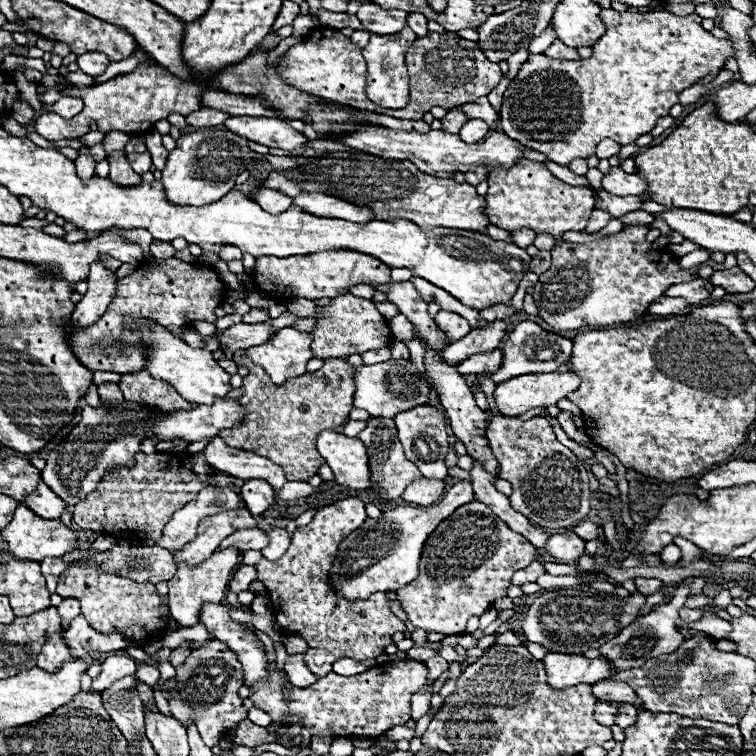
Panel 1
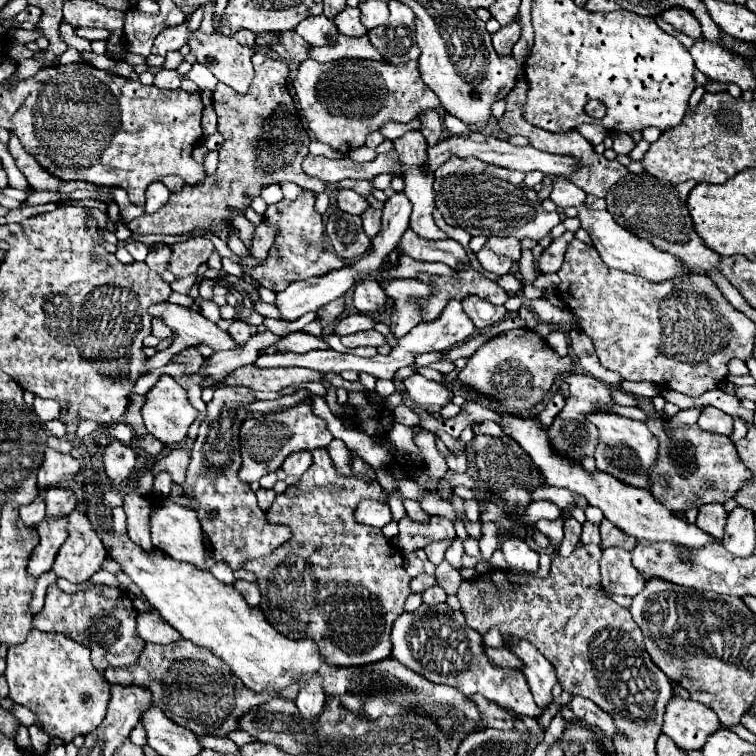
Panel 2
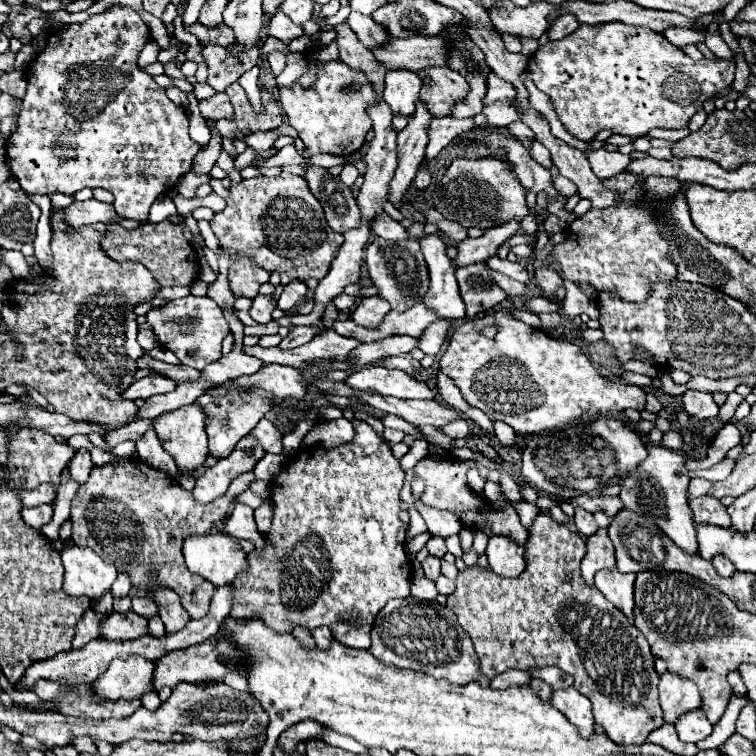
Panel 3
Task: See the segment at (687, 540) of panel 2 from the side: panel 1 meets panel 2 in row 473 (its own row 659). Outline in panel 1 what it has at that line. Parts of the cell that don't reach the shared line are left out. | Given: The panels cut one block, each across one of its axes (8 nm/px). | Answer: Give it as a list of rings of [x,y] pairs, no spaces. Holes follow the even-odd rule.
[[[546,654],[542,662],[548,674],[548,684],[556,690],[576,684],[596,684],[612,676],[612,668],[608,668],[608,660],[604,658],[588,660],[584,656]]]

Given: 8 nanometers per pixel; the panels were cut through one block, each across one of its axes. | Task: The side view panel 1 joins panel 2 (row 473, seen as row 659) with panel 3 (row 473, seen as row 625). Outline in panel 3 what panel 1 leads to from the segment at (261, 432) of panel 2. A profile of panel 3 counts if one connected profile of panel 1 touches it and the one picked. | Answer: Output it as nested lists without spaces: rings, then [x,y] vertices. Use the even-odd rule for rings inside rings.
[[[252,436],[242,438],[230,456],[220,458],[212,468],[206,468],[206,472],[200,478],[196,478],[196,486],[192,490],[196,502],[208,504],[220,498],[230,486],[230,482],[238,474],[250,472],[262,456],[264,448]]]

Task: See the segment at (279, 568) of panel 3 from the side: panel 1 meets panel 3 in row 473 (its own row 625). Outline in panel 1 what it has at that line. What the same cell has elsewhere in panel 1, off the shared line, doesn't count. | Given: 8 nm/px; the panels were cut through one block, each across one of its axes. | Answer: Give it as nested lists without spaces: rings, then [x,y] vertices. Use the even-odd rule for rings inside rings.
[[[356,496],[320,506],[308,526],[296,528],[290,548],[280,560],[270,562],[262,558],[256,564],[258,580],[268,588],[274,614],[278,616],[276,622],[308,642],[310,650],[306,652],[306,664],[318,678],[326,676],[332,668],[330,664],[340,658],[362,662],[384,654],[384,648],[392,644],[392,634],[406,630],[404,622],[400,622],[390,610],[388,592],[376,592],[368,600],[356,604],[348,604],[346,600],[340,600],[336,592],[328,592],[328,568],[336,556],[340,540],[344,540],[348,532],[360,528],[366,518],[364,502]]]

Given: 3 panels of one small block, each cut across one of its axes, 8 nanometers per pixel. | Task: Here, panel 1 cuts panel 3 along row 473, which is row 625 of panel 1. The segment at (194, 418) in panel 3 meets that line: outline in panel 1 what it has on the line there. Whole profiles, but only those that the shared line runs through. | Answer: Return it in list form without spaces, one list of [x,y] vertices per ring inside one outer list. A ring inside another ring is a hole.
[[[226,548],[224,552],[214,552],[208,560],[204,560],[198,566],[186,566],[180,564],[174,578],[168,580],[168,608],[170,616],[180,624],[180,626],[194,626],[200,622],[200,610],[202,604],[214,602],[220,604],[226,596],[226,586],[232,580],[232,572],[236,570],[240,562],[240,554],[232,548]]]

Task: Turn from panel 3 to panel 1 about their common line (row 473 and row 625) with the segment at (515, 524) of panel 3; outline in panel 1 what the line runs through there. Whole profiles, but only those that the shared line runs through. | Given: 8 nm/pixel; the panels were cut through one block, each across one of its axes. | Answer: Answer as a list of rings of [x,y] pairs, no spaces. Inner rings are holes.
[[[474,500],[458,508],[430,534],[422,548],[418,578],[396,594],[408,620],[416,628],[440,634],[460,634],[466,630],[470,616],[482,616],[496,598],[506,596],[512,574],[526,568],[532,560],[544,562],[544,556],[540,556],[524,536],[498,520],[486,504]]]

